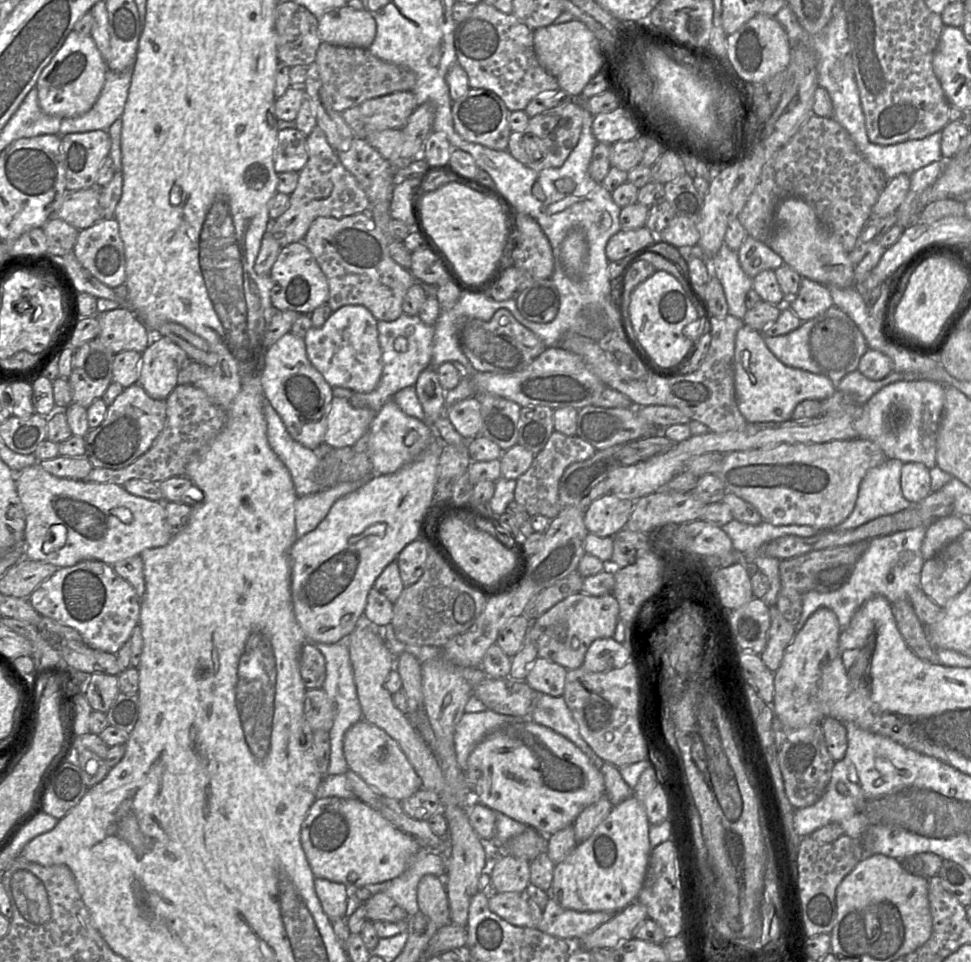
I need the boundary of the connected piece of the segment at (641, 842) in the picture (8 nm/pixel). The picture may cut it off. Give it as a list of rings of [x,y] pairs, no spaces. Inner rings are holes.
[[[634,795],[613,806],[593,834],[578,843],[564,861],[555,865],[550,897],[561,907],[579,912],[618,912],[635,901],[643,886],[651,854],[649,827],[646,812]]]

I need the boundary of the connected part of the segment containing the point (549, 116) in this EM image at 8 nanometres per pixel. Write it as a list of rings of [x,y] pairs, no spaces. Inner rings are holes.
[[[568,103],[530,118],[522,132],[511,132],[507,150],[520,163],[534,170],[559,168],[576,147],[581,130],[581,107],[577,103]]]

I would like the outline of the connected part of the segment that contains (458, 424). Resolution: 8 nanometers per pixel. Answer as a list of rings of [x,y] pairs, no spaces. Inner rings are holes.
[[[476,397],[466,398],[451,406],[447,417],[465,440],[472,440],[480,434],[482,418],[480,402]]]

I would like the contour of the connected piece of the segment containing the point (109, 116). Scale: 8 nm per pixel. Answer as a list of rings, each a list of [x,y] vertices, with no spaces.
[[[107,68],[105,82],[95,104],[80,116],[62,118],[59,135],[94,130],[108,132],[110,126],[123,114],[132,72],[133,68],[123,72],[114,72]]]

